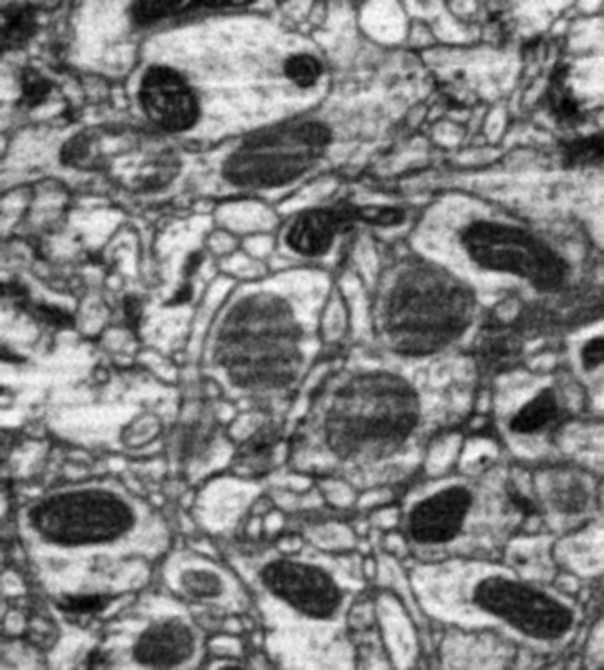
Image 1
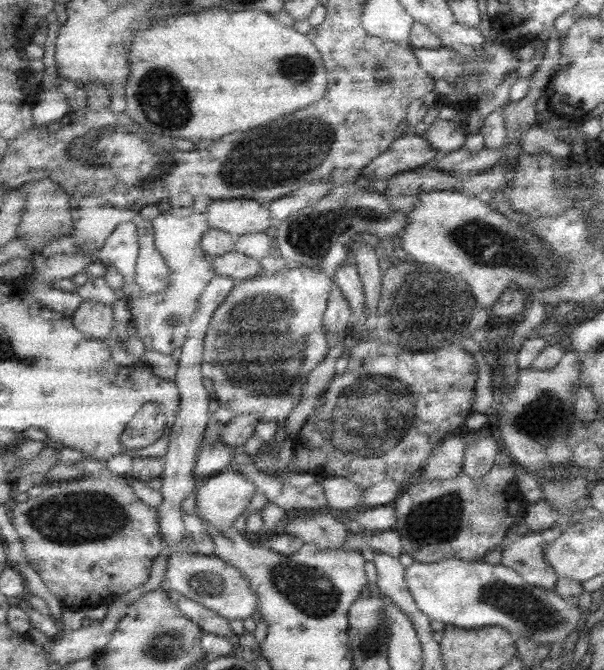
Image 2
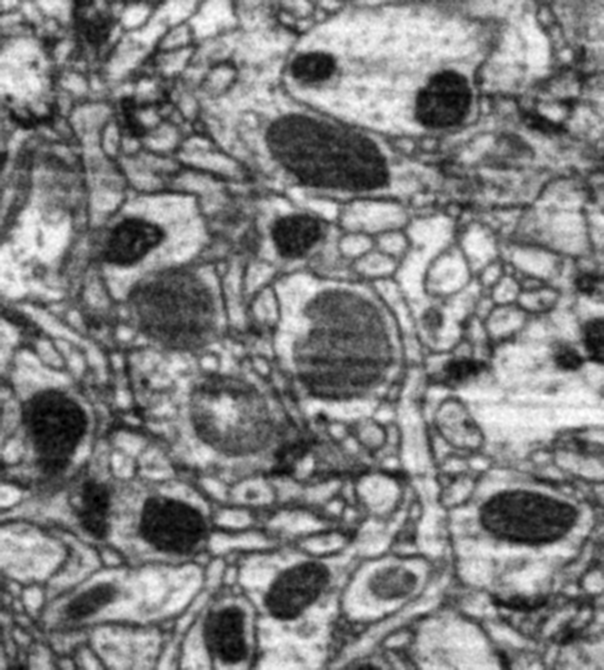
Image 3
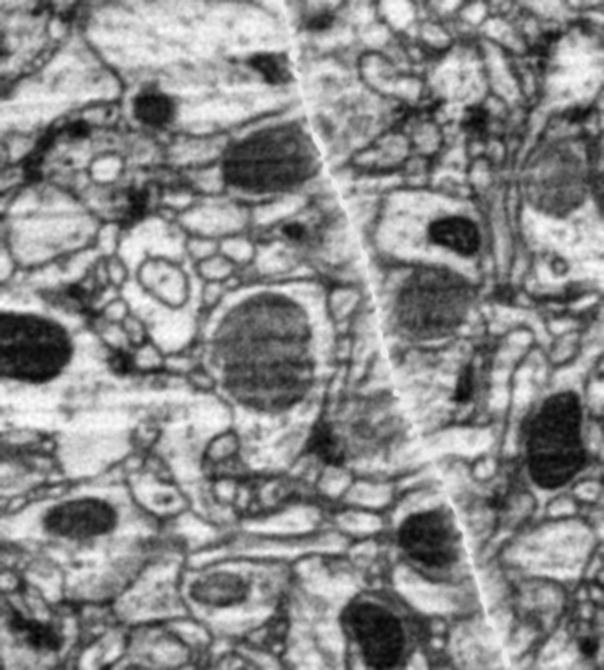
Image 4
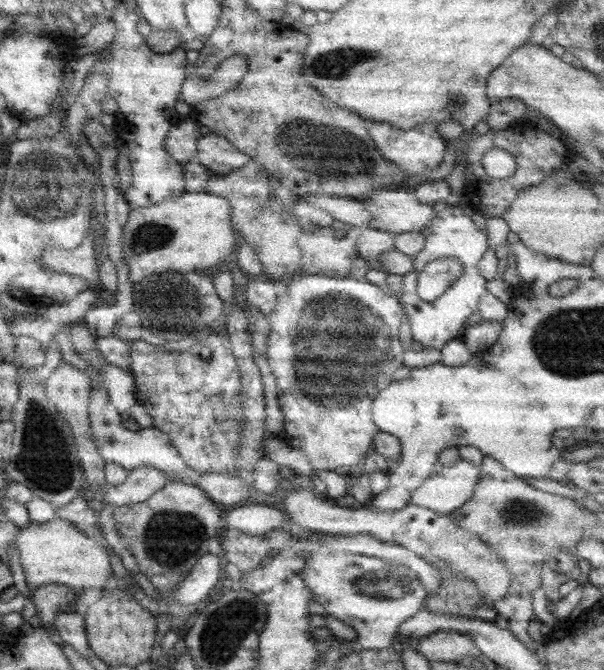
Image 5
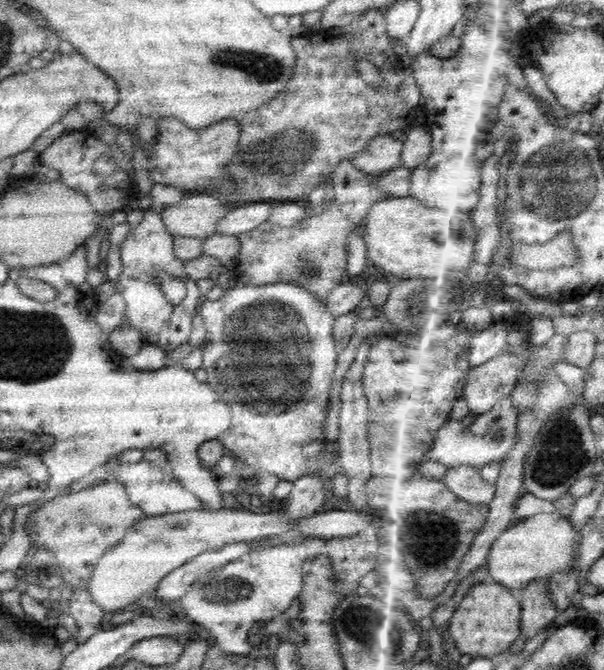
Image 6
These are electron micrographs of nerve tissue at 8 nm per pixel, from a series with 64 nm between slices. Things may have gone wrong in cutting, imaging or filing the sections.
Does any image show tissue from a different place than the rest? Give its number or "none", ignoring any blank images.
none

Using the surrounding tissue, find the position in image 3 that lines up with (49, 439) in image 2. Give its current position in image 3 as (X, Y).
(554, 439)

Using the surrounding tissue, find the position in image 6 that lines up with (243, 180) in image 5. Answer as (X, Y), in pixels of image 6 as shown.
(359, 185)

